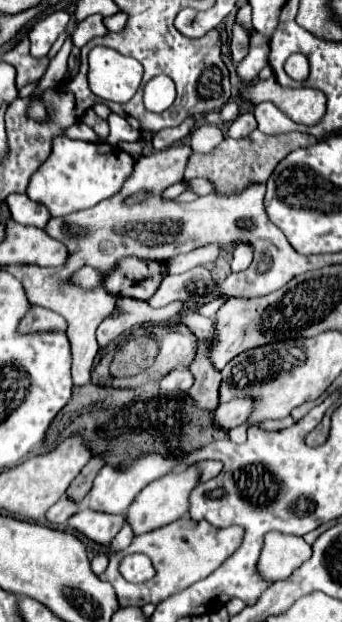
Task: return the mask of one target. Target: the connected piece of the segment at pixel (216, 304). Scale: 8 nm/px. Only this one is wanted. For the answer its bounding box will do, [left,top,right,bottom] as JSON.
[195,296,227,333]

